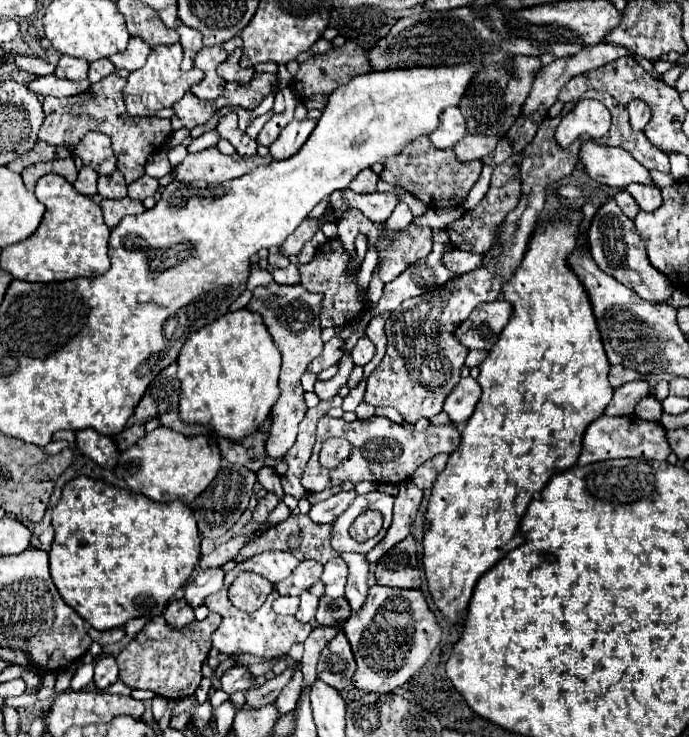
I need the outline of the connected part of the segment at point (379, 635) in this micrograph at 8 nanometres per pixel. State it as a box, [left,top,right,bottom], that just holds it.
[342,585,440,693]

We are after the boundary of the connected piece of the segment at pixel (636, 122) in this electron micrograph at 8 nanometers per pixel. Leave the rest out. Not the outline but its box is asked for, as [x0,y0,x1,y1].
[626,101,650,129]

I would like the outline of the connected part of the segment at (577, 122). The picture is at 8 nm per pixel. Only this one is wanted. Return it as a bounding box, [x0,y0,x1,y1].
[556,99,610,147]

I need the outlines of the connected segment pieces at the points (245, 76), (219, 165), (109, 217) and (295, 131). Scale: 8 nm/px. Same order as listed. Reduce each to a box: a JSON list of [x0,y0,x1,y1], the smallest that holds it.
[[218,49,254,83],[172,147,270,183],[102,197,144,229],[270,119,316,159]]

